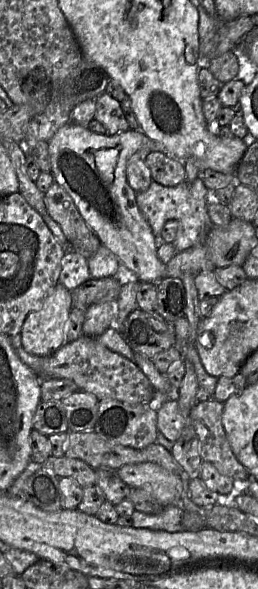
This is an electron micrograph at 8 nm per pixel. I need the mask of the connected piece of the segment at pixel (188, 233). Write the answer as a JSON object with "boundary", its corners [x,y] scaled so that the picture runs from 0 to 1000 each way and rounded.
{"boundary":[[[764,301],[748,309],[709,309],[682,316],[640,316],[589,307],[566,323],[531,328],[527,338],[543,358],[570,372],[609,406],[651,374],[674,372],[690,375],[690,394],[667,413],[682,428],[698,428],[756,416],[795,416],[806,392],[822,384],[802,353],[798,329],[798,316]]]}

